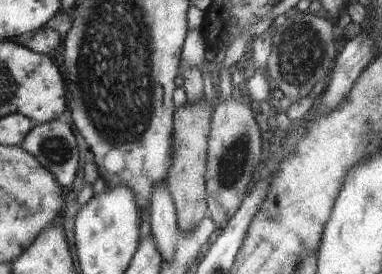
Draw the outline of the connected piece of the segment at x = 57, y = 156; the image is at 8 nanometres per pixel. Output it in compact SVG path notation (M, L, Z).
M52 120L51 123L34 124L20 147L36 159L60 183L70 187L78 171L78 147L68 123Z

